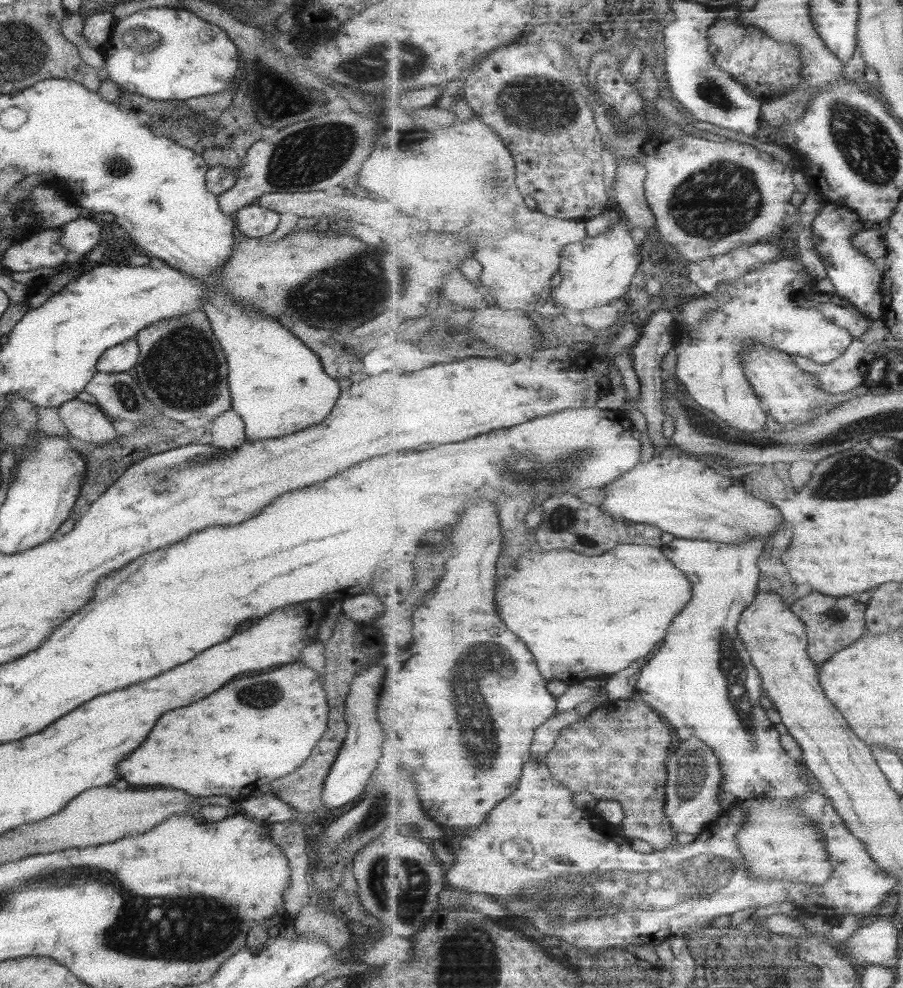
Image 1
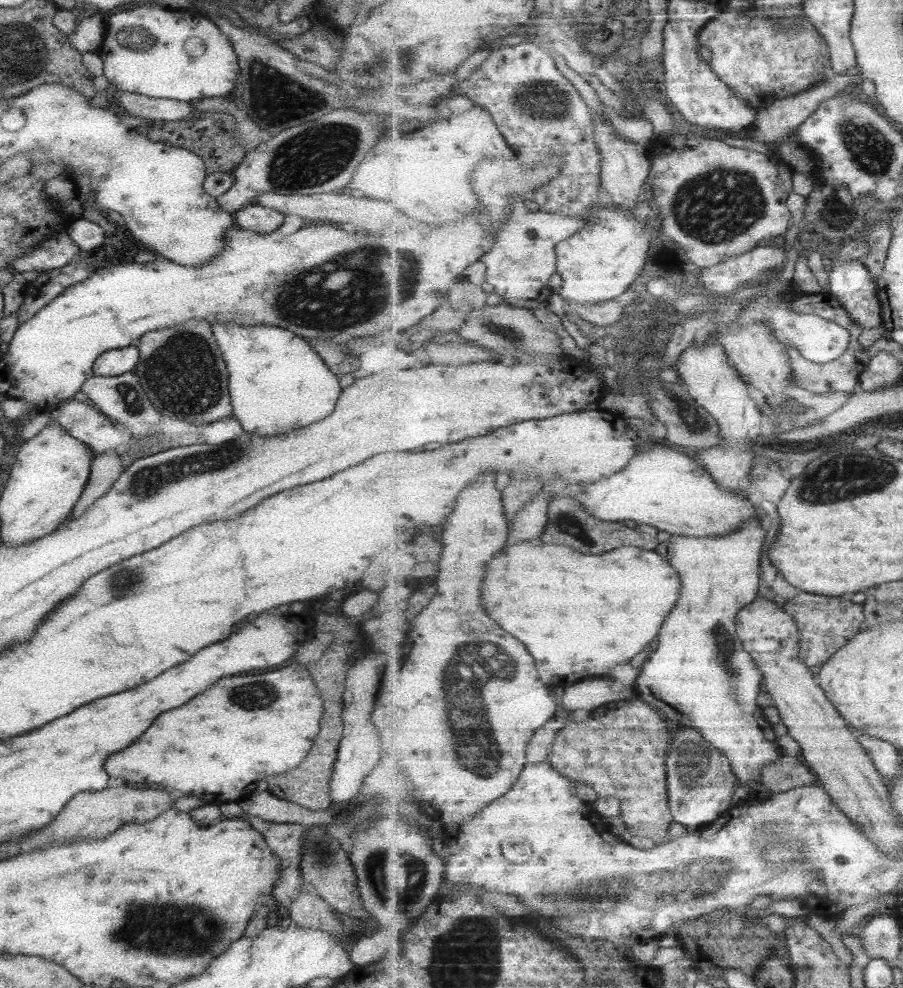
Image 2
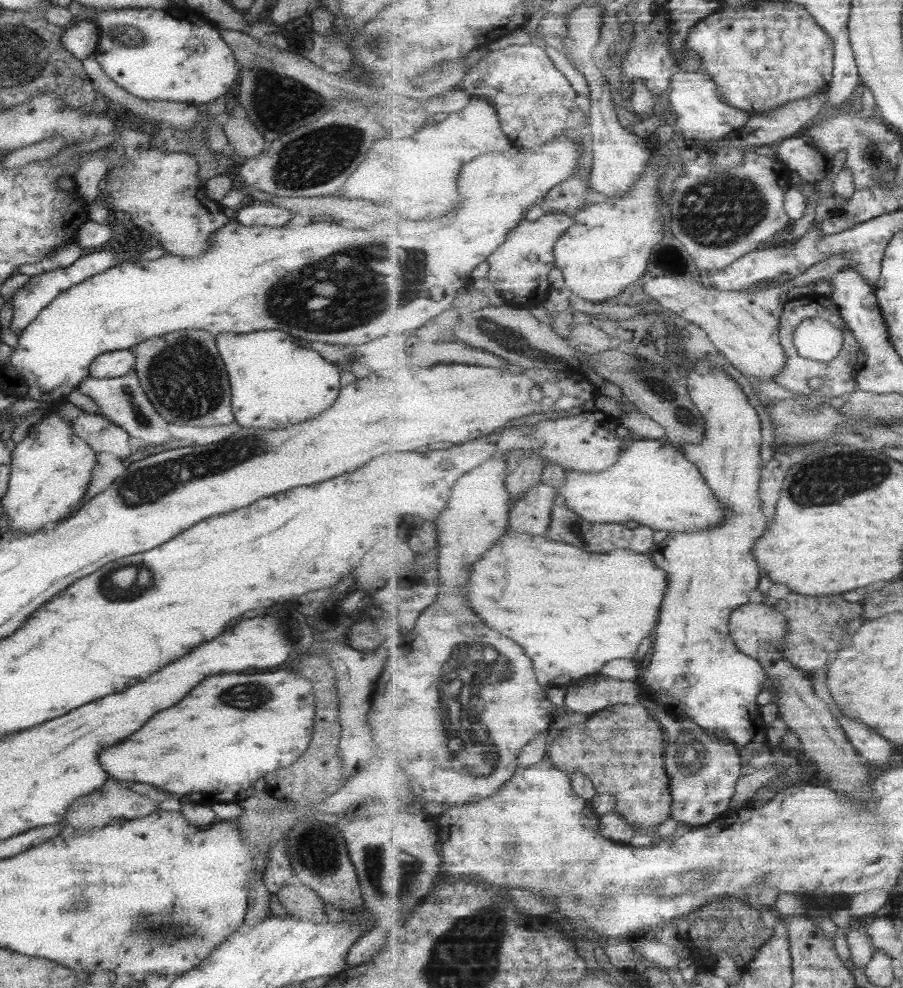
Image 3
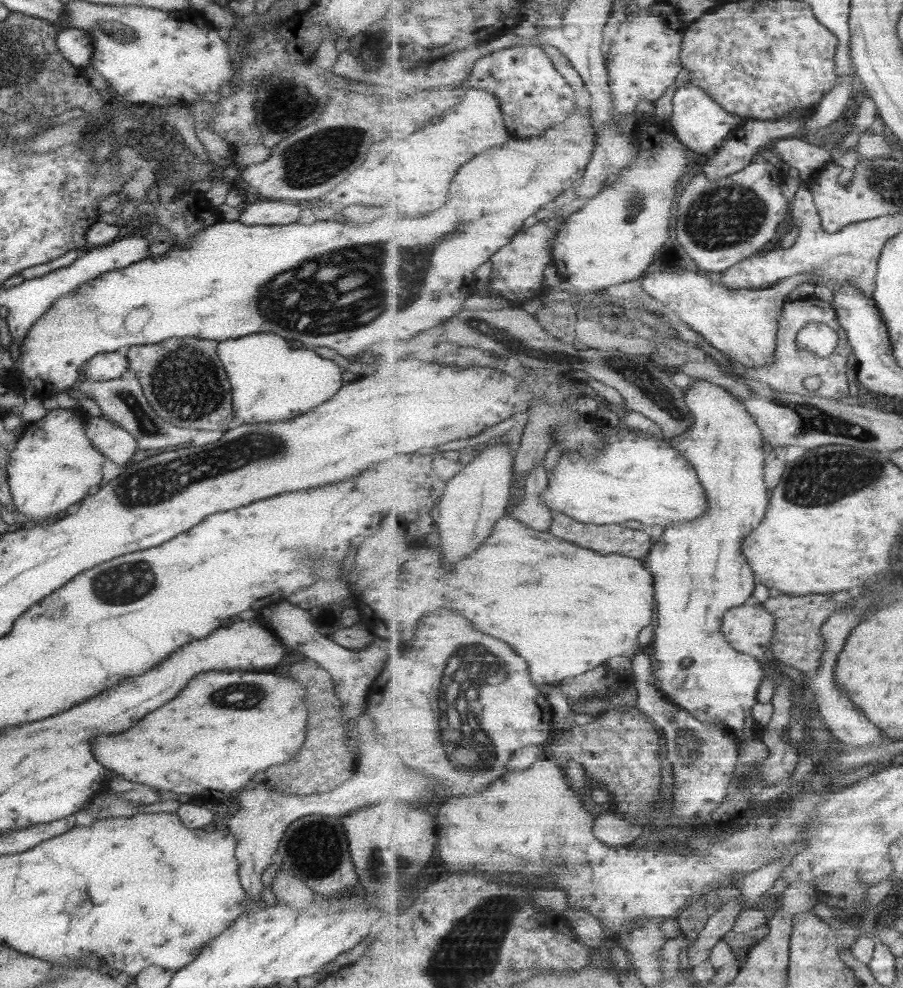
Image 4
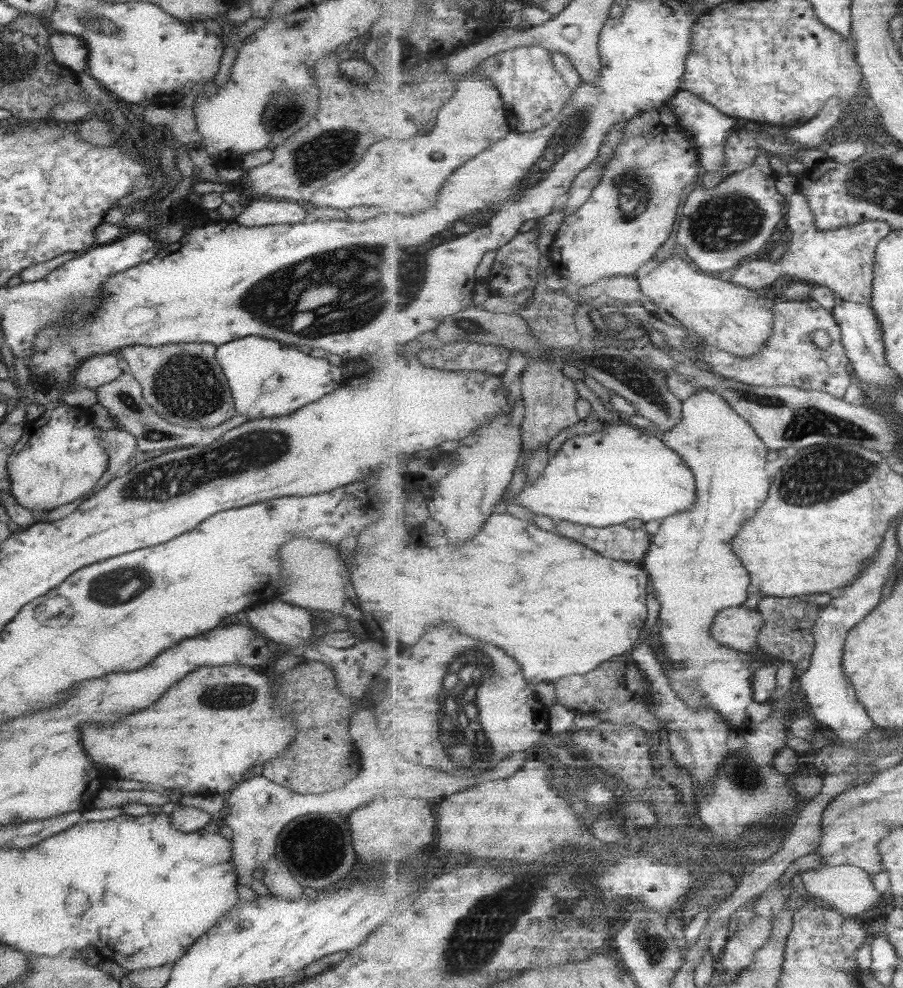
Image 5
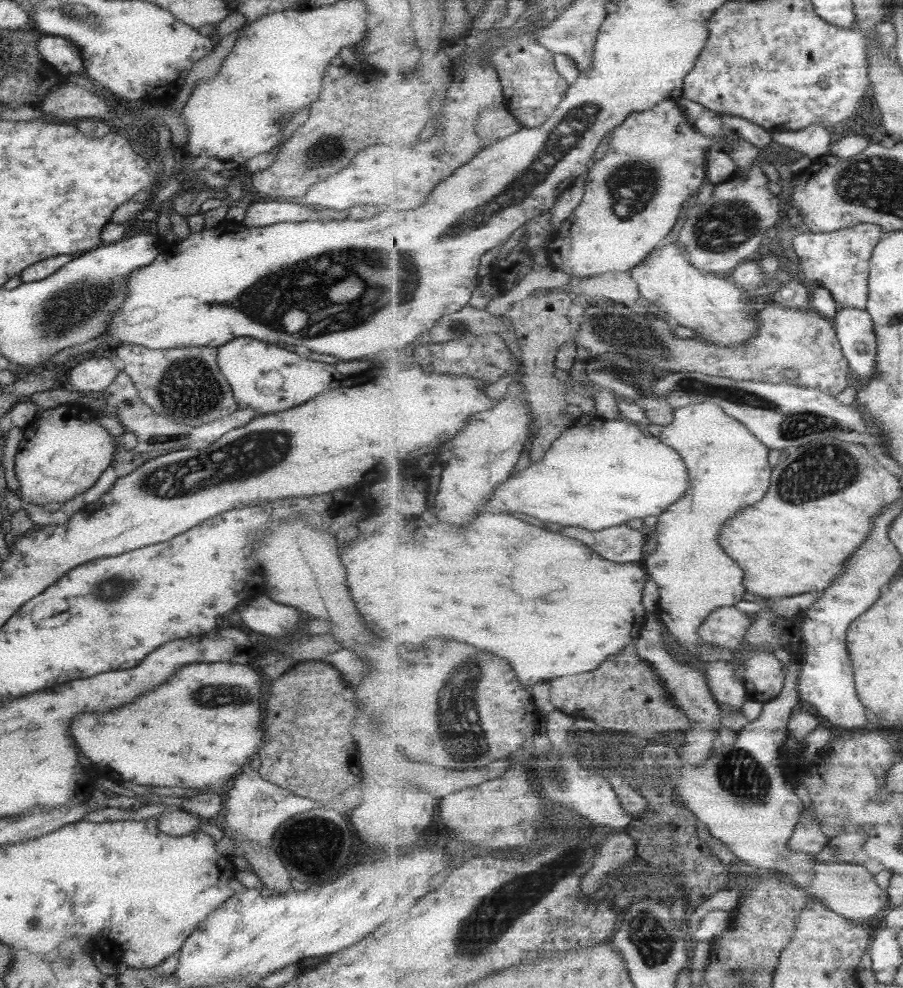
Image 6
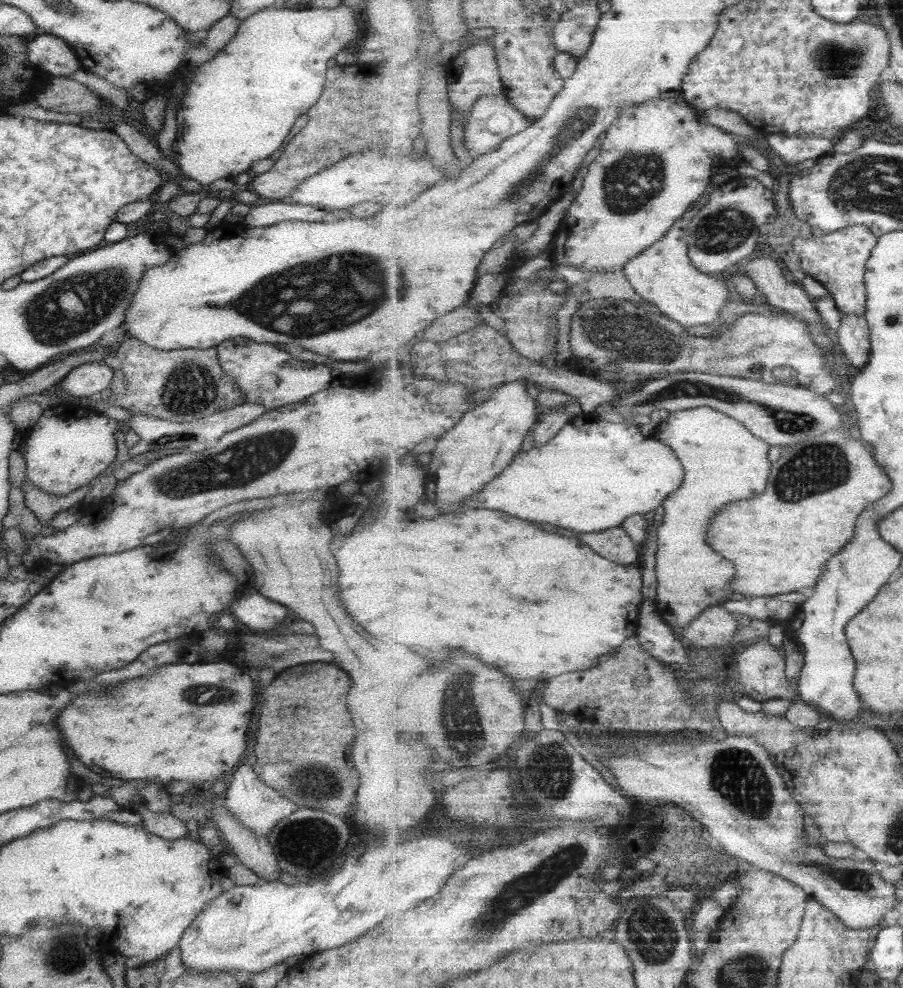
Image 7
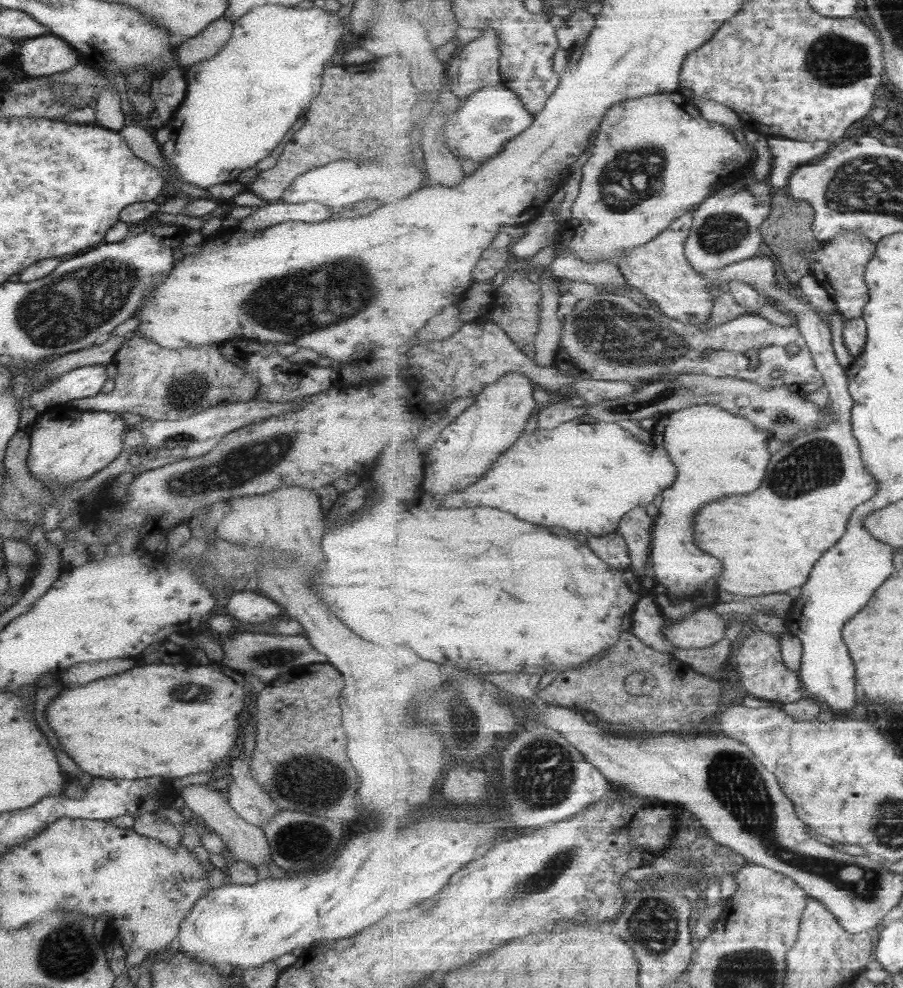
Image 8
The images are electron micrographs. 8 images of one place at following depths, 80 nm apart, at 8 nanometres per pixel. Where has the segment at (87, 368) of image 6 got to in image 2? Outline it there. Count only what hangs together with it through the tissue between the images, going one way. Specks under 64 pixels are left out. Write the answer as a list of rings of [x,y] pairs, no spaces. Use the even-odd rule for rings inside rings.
[[[133,345],[108,350],[94,360],[92,371],[95,376],[119,376],[124,372],[131,372],[137,359],[138,350]]]

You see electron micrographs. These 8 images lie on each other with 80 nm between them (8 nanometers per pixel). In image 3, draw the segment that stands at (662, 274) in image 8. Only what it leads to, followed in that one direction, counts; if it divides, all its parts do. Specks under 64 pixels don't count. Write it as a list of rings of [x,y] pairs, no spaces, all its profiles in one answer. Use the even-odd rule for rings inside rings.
[[[849,252],[834,254],[827,260],[818,262],[801,276],[789,277],[780,287],[762,291],[719,290],[702,282],[677,280],[671,276],[651,276],[644,284],[644,289],[653,301],[659,302],[662,310],[676,313],[702,328],[719,353],[741,373],[751,374],[758,380],[773,381],[786,367],[786,350],[780,339],[780,318],[786,304],[792,299],[793,291],[799,287],[815,285],[821,279],[832,284],[831,280],[845,268],[849,259]]]

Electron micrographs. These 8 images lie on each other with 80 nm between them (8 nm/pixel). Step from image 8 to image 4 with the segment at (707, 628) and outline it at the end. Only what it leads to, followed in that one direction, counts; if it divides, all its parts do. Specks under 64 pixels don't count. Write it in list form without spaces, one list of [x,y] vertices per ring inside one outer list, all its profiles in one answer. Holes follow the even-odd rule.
[[[758,604],[731,608],[724,616],[722,631],[733,648],[755,656],[770,671],[778,672],[779,660],[772,651],[776,620],[765,607]]]

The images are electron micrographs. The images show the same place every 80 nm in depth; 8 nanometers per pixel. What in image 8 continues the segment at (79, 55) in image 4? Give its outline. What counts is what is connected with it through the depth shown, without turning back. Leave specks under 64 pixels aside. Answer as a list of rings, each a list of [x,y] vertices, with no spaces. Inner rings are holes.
[[[51,34],[20,41],[14,56],[27,80],[67,72],[78,63],[75,50]]]

